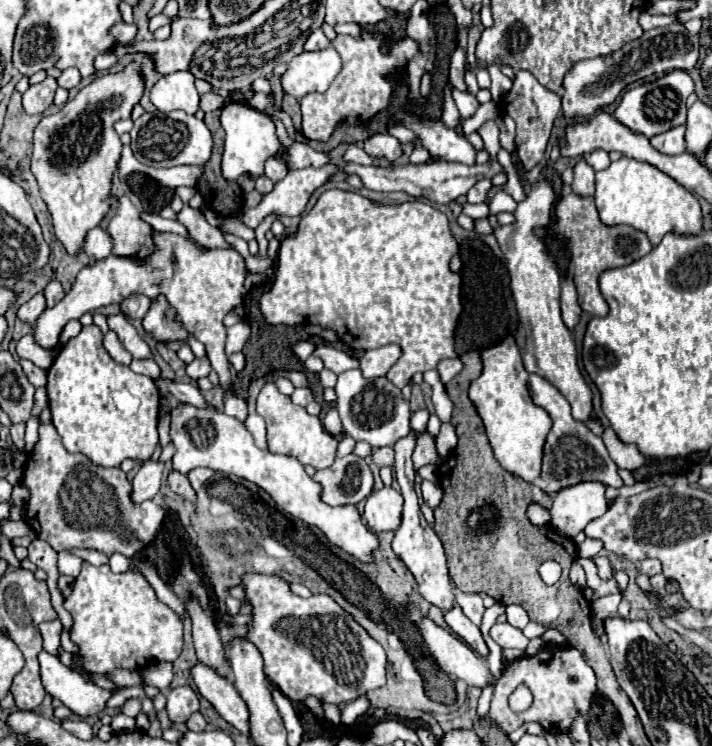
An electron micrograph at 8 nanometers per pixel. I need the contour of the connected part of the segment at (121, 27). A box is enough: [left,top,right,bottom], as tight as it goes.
[110,22,136,44]

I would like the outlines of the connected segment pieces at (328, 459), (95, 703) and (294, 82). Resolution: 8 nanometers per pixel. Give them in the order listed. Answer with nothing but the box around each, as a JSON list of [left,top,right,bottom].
[[256,382,338,470],[40,652,116,718],[282,46,340,100]]

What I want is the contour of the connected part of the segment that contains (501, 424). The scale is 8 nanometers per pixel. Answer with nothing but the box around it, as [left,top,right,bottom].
[470,336,552,484]

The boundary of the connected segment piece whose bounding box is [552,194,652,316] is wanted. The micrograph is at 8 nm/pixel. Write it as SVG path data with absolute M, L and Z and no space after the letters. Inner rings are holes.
M562 194L556 204L556 222L552 228L558 228L558 236L570 246L574 262L574 282L578 288L578 302L584 312L592 316L606 316L608 304L598 290L598 278L608 268L628 266L638 258L646 256L652 250L648 236L632 226L606 226L598 218L594 198L580 198L576 194Z

